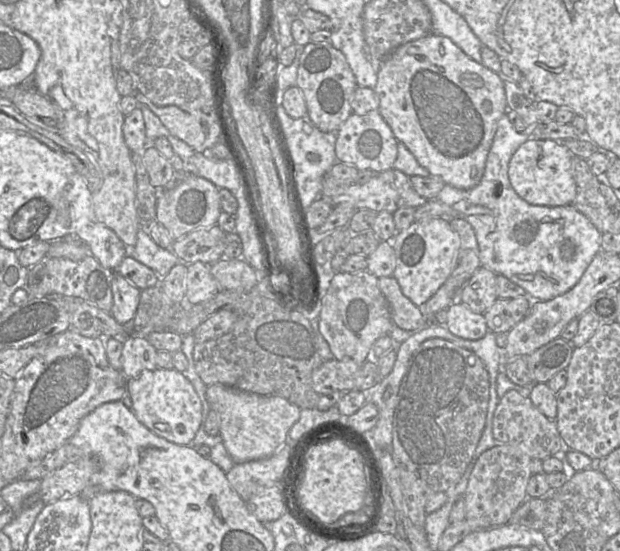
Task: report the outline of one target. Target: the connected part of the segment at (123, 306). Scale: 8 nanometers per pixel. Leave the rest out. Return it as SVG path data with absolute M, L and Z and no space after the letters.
M113 273L111 286L113 305L110 313L119 324L129 323L136 314L141 290L118 273Z

